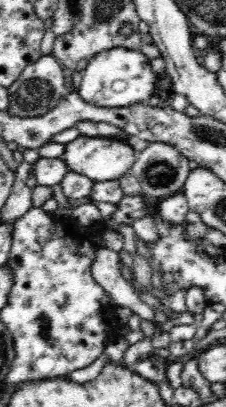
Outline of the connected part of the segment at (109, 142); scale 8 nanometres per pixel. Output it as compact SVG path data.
M79 136L65 145L61 158L69 171L95 182L118 180L132 170L136 150L122 140Z

